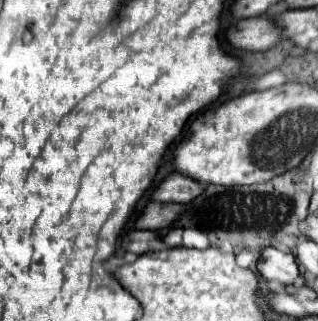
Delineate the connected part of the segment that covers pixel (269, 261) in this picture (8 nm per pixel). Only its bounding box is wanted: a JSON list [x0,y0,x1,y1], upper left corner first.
[259,247,301,285]

